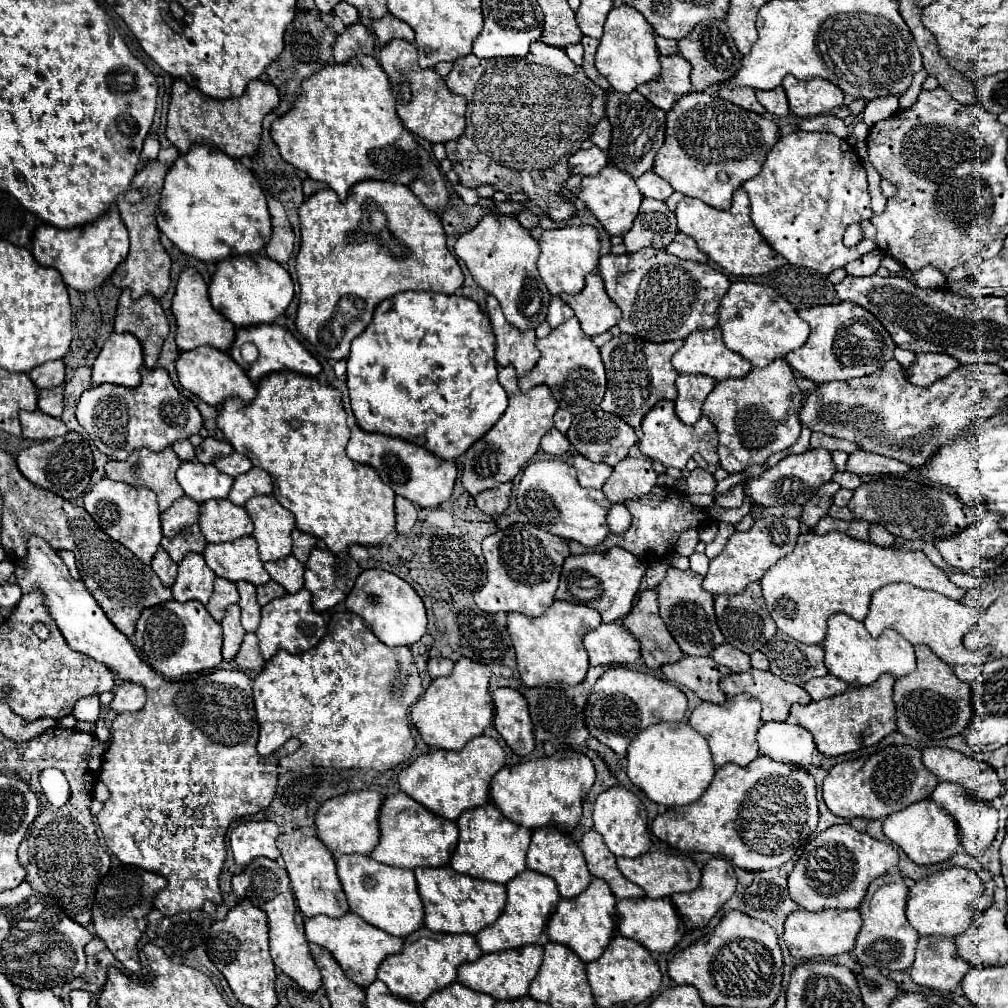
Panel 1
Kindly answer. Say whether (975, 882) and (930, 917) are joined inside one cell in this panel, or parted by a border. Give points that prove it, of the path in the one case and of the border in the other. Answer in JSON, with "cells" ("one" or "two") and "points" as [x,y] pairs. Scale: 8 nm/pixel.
{"cells":"one","points":[[968,888]]}

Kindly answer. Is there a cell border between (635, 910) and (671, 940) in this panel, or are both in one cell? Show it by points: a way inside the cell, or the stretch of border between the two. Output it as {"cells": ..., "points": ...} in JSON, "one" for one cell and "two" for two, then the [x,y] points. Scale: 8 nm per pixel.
{"cells":"one","points":[[670,934]]}

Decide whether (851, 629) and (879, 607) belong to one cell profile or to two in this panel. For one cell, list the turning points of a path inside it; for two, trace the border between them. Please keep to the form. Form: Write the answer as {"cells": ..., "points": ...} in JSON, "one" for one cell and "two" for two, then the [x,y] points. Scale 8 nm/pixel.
{"cells":"two","points":[[864,622],[868,633],[874,639],[877,639],[885,630],[894,630],[914,646]]}

